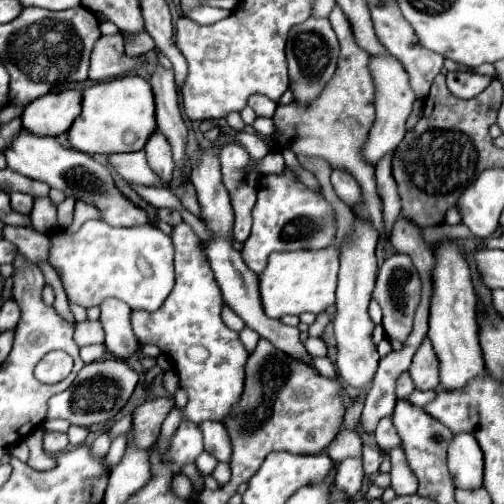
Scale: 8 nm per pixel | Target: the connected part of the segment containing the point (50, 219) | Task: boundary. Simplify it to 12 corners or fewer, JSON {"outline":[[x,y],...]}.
{"outline":[[36,198],[30,216],[33,229],[47,233],[57,225],[57,205]]}

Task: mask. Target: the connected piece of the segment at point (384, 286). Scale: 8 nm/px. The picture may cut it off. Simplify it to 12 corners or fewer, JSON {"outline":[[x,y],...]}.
{"outline":[[408,254],[380,266],[372,298],[390,340],[412,332],[420,276]]}

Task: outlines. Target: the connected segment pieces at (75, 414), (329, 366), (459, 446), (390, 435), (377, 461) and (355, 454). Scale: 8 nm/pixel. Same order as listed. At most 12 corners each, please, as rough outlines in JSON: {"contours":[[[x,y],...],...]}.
{"contours":[[[122,360],[86,364],[48,400],[44,422],[86,428],[122,410],[138,374]],[[312,357],[312,364],[324,376],[336,378],[332,360]],[[456,434],[448,468],[456,488],[482,488],[484,456],[472,434]],[[382,418],[376,442],[382,450],[400,444],[392,418]],[[364,446],[364,474],[378,472],[386,452]],[[340,430],[328,446],[334,464],[362,458],[362,440],[354,430]]]}

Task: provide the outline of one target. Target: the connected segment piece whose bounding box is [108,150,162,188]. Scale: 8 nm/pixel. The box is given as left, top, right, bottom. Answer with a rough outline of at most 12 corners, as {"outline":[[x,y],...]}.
{"outline":[[144,150],[110,154],[108,164],[128,182],[162,186]]}

